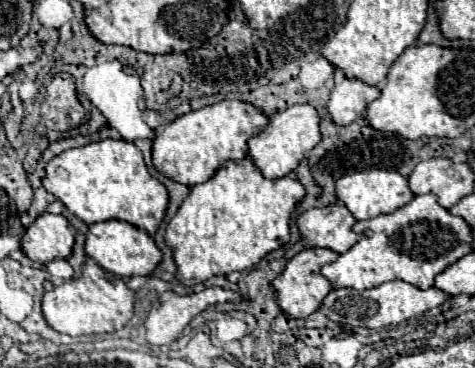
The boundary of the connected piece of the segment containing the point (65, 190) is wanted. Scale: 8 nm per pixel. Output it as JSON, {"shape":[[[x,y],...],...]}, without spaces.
{"shape":[[[106,139],[56,155],[46,165],[42,183],[86,225],[118,219],[154,235],[168,207],[168,189],[148,173],[142,151],[124,139]]]}

